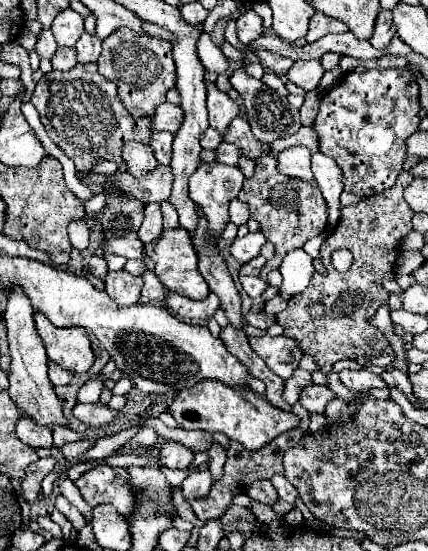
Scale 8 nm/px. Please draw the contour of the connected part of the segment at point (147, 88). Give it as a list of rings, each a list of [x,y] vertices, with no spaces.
[[[116,31],[116,35],[102,41],[98,71],[118,85],[118,95],[134,117],[152,117],[156,107],[166,101],[168,89],[176,83],[172,45],[158,37],[132,35],[132,31]]]

